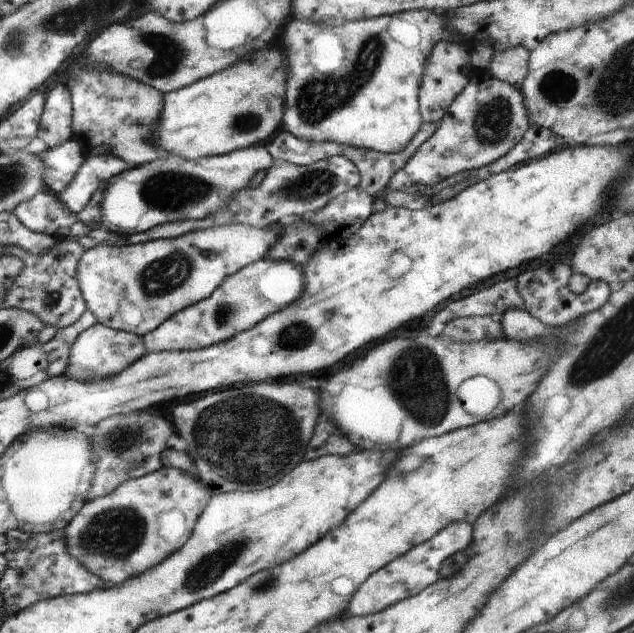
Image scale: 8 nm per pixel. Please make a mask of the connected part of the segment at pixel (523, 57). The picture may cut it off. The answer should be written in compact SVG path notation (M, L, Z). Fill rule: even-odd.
M513 47L507 51L494 51L488 74L514 87L521 86L529 72L530 52L525 47Z

